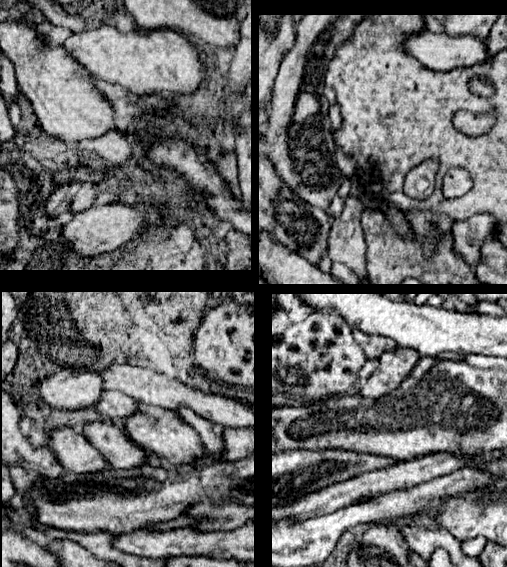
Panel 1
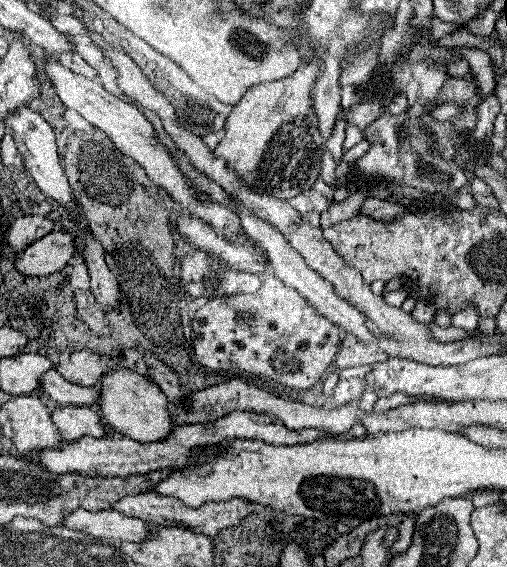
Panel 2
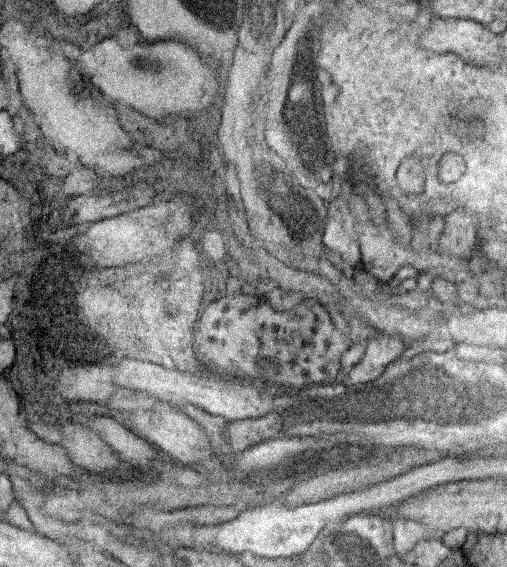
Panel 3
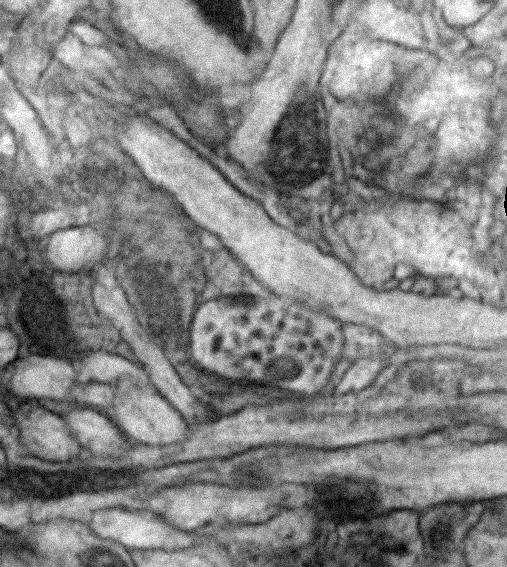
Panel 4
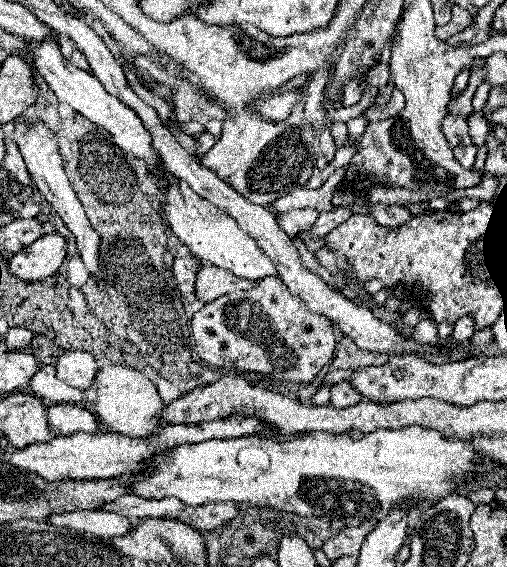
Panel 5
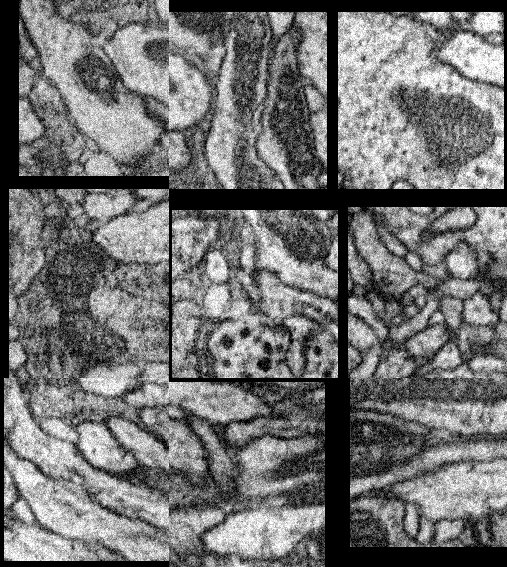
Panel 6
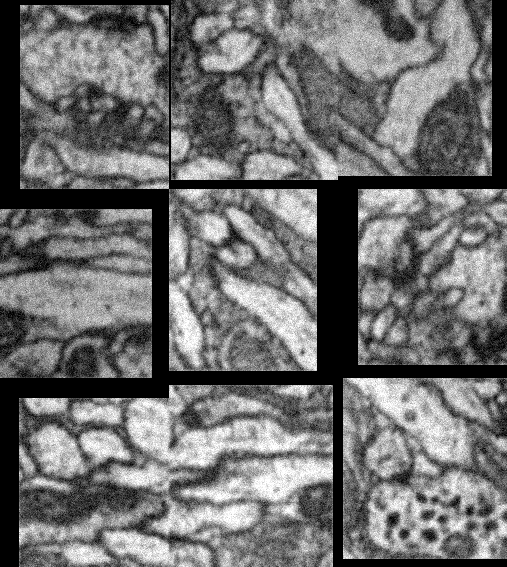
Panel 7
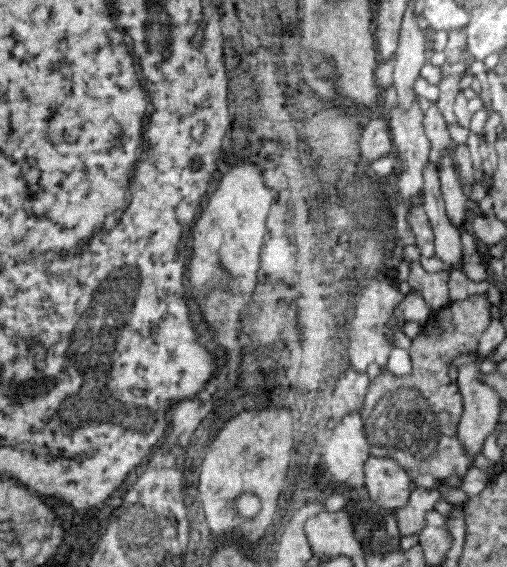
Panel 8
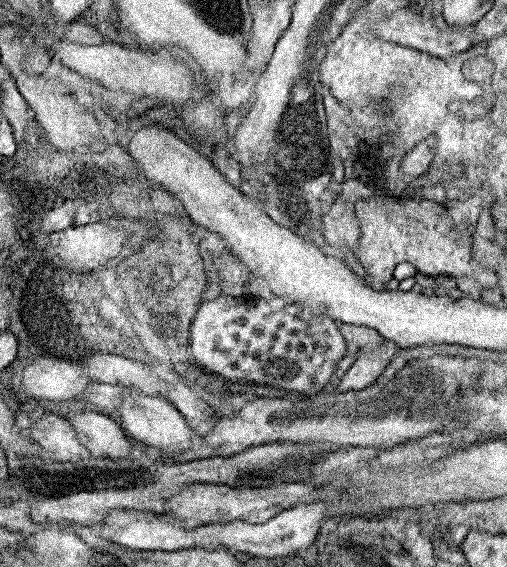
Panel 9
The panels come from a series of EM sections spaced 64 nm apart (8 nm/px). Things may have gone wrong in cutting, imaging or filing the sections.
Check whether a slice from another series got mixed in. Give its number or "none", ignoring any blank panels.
8

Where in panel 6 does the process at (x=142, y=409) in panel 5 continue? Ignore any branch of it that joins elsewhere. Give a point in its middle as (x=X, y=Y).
(x=172, y=441)

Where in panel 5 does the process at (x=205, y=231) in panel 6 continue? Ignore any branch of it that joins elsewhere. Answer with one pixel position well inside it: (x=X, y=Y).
(x=43, y=258)

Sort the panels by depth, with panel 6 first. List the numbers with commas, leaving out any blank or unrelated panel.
6, 3, 1, 9, 4, 7, 2, 5

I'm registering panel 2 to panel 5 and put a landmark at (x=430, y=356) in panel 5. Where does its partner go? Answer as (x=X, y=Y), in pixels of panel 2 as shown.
(x=430, y=356)

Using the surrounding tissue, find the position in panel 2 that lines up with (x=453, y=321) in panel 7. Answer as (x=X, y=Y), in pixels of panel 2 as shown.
(x=433, y=146)

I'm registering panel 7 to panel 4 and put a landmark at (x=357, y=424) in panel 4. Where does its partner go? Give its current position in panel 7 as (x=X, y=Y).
(x=1, y=254)

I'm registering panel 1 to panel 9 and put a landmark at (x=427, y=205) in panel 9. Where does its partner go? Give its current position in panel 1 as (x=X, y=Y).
(x=432, y=220)

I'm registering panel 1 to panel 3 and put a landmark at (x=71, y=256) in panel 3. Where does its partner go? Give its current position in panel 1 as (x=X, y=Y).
(x=68, y=242)

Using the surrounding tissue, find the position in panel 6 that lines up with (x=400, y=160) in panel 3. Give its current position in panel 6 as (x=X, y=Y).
(x=396, y=171)

